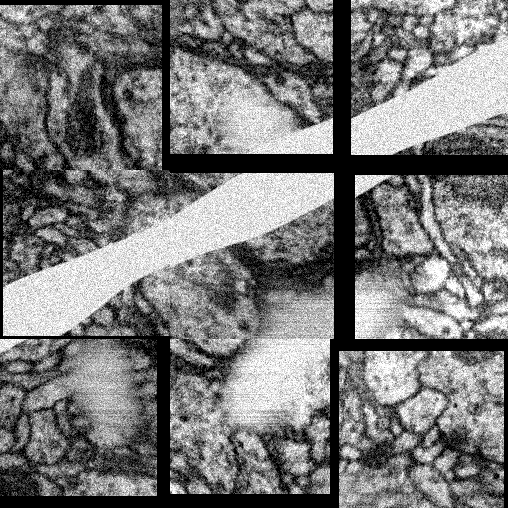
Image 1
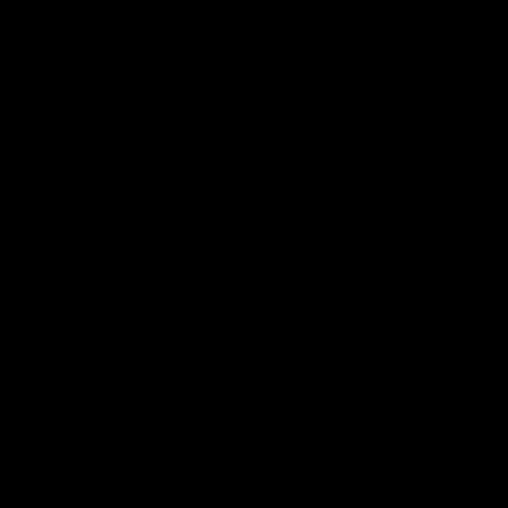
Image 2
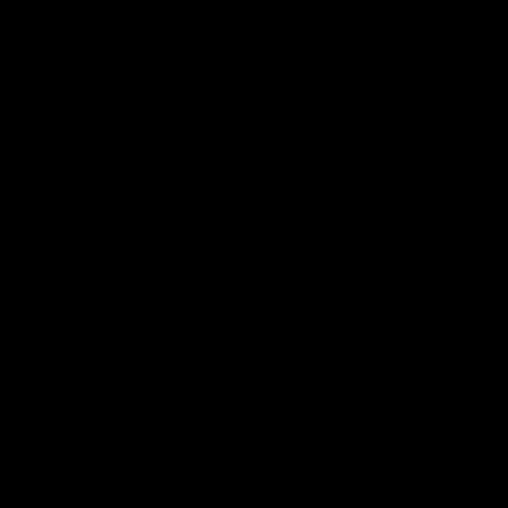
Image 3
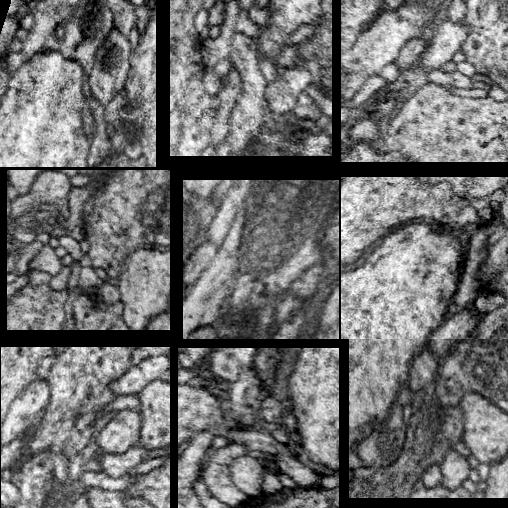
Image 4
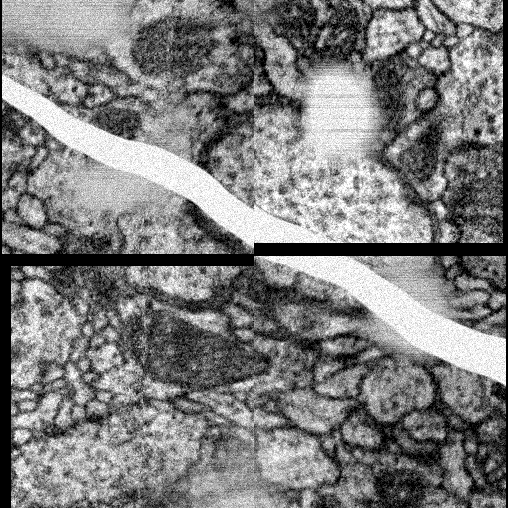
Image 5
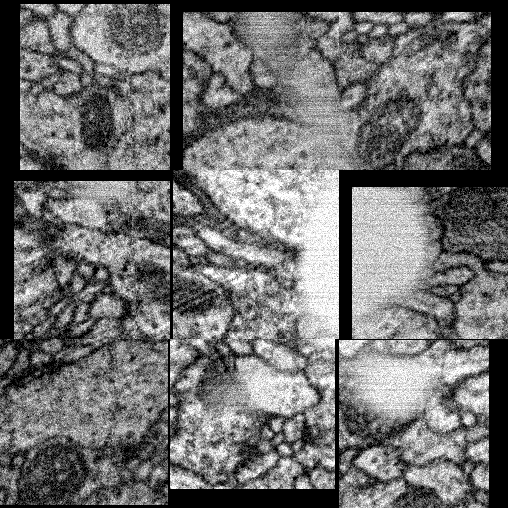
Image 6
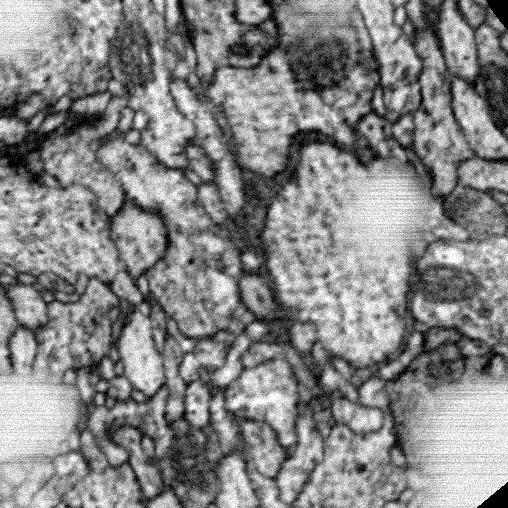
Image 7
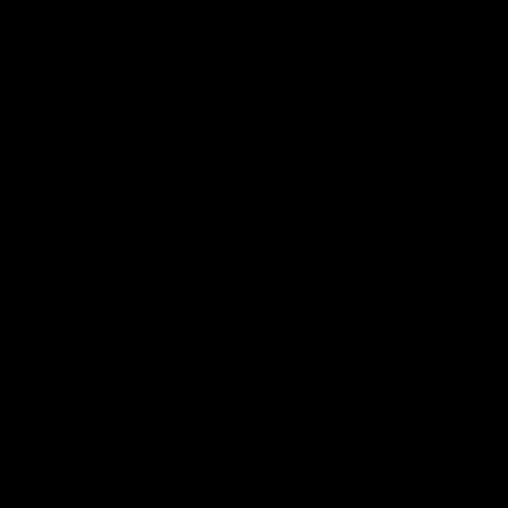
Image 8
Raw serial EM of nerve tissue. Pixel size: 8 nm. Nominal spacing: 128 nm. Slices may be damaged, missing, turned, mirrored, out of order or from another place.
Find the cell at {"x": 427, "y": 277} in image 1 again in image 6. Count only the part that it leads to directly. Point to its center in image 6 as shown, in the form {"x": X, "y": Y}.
{"x": 457, "y": 276}

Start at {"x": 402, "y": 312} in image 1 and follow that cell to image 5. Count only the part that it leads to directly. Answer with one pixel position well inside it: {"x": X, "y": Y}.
{"x": 458, "y": 482}

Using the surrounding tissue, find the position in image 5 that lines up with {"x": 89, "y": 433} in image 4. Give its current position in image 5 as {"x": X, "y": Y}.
{"x": 429, "y": 469}

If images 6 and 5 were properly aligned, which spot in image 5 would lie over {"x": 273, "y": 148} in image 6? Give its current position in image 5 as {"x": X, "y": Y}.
{"x": 298, "y": 146}

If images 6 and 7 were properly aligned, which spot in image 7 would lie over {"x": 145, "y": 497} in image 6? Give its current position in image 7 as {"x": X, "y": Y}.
{"x": 11, "y": 301}

